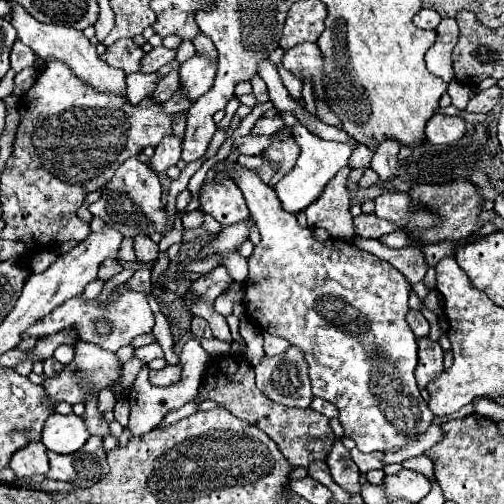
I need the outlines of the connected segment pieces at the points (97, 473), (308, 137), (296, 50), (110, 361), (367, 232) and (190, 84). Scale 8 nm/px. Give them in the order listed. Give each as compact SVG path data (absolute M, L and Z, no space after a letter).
M90 437L78 453L70 455L48 453L48 457L50 457L48 479L66 481L76 487L96 485L108 473L102 437Z
M280 111L280 117L284 117L284 125L292 129L292 135L294 135L296 143L300 145L302 153L300 153L294 169L290 173L286 173L284 179L274 189L276 189L278 199L282 201L284 211L288 211L288 213L300 213L300 211L304 211L310 203L314 203L320 197L320 193L324 191L326 183L340 169L348 167L348 161L350 161L350 155L354 151L354 145L352 143L338 143L338 141L324 141L324 139L316 137L292 113L284 113L282 115L282 111Z
M302 43L292 49L288 49L282 57L282 65L296 75L302 83L310 81L312 91L318 99L324 103L328 101L324 89L322 89L322 69L324 69L324 57L318 47L318 43Z
M78 341L78 343L76 343L74 361L72 361L70 365L66 365L64 371L58 373L56 377L46 379L46 383L44 383L46 397L50 399L50 405L54 405L54 403L58 403L58 401L66 401L66 403L70 403L70 405L74 405L74 403L84 403L92 393L98 393L98 391L104 389L104 387L112 389L114 381L118 381L118 377L120 377L120 371L122 371L122 365L118 363L118 359L116 359L114 353L104 351L104 349L100 349L98 345L94 345L94 343Z
M358 215L352 219L354 221L354 231L360 235L360 237L368 237L368 239L380 239L388 233L392 233L396 227L386 221L386 219L378 219L376 215Z
M194 55L180 67L180 87L188 91L188 97L198 99L206 91L210 91L210 85L214 83L216 77L216 61L204 57L204 55Z

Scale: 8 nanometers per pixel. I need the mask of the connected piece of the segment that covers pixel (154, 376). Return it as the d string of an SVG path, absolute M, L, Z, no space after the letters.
M180 365L176 367L164 367L160 371L150 371L150 383L152 385L158 385L158 387L166 387L166 385L172 385L180 379Z

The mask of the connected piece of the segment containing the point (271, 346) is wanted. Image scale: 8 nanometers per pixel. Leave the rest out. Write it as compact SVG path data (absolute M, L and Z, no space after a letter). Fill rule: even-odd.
M264 333L264 351L266 355L278 355L278 353L284 353L286 349L290 347L290 343L282 337L274 337L270 333Z

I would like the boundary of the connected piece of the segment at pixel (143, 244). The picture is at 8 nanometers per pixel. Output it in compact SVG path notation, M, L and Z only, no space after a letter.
M146 235L134 237L134 251L136 251L136 261L140 263L150 263L156 261L158 257L158 245Z

